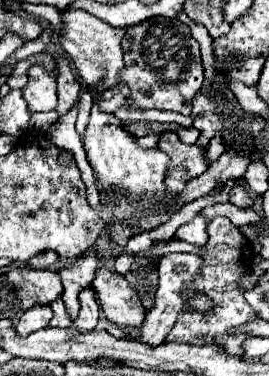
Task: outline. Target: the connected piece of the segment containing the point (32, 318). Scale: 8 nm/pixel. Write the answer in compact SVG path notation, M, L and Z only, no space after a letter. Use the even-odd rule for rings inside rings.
M36 304L32 308L28 308L22 318L18 320L18 326L16 326L16 332L26 336L26 334L32 334L36 330L42 330L48 326L52 318L52 308L48 304Z

